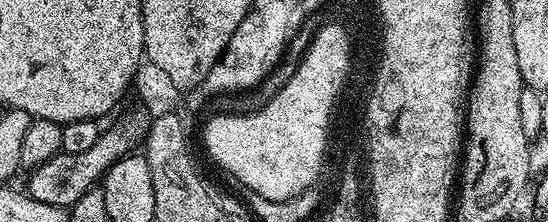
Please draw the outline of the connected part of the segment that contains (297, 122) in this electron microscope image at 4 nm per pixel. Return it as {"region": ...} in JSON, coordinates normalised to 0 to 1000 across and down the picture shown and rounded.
{"region":[[[591,104],[531,351],[474,491],[460,509],[400,509],[380,536],[370,581],[370,653],[380,698],[418,793],[431,797],[442,847],[469,860],[484,896],[516,905],[524,869],[549,860],[564,824],[577,829],[597,491],[604,491],[604,437],[619,401],[626,311],[633,311],[633,167],[604,104]]]}

